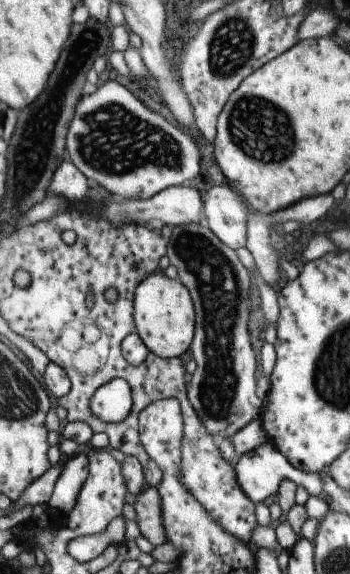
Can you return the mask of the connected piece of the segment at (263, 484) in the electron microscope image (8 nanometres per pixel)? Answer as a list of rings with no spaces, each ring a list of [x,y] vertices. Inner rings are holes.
[[[268,439],[250,453],[242,456],[237,455],[232,466],[240,489],[246,494],[246,497],[254,503],[262,502],[266,497],[274,496],[282,480],[293,481],[296,485],[303,485],[309,495],[321,497],[325,501],[324,496],[326,494],[322,492],[321,477],[319,477],[316,472],[305,474],[304,472],[294,469],[283,456],[283,453],[280,453]]]

